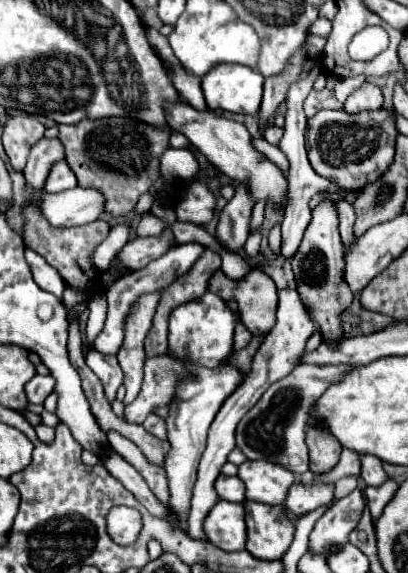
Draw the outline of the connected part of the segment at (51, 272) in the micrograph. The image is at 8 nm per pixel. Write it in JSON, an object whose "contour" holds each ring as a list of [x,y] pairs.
{"contour":[[[26,250],[26,262],[32,270],[32,276],[34,276],[34,282],[46,290],[46,292],[52,292],[54,296],[58,296],[62,300],[62,292],[66,290],[66,284],[64,280],[60,278],[60,274],[34,250]]]}

